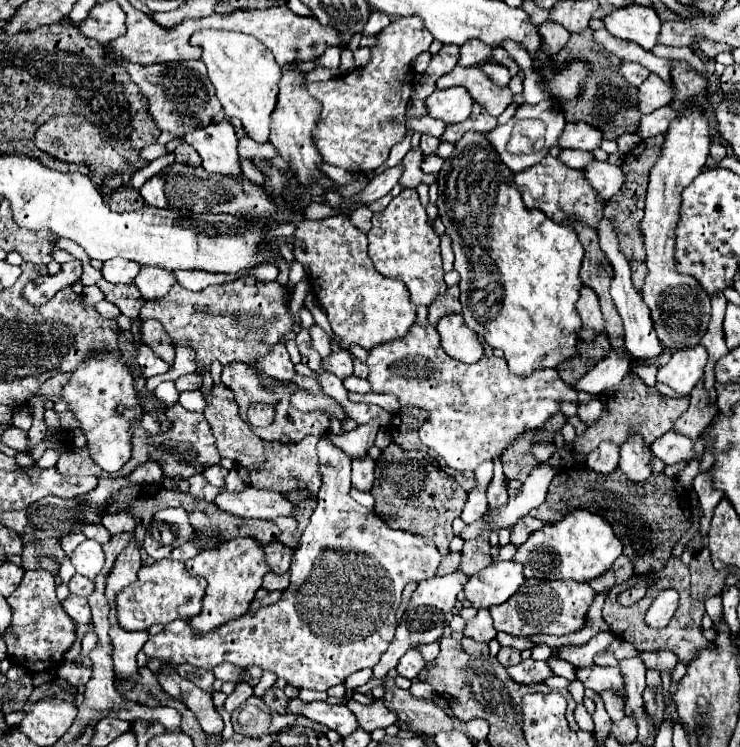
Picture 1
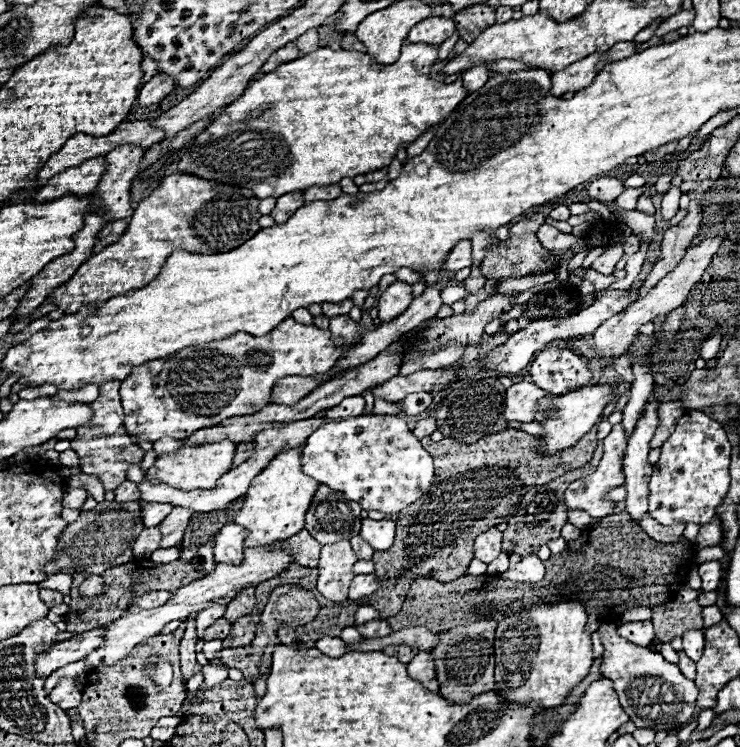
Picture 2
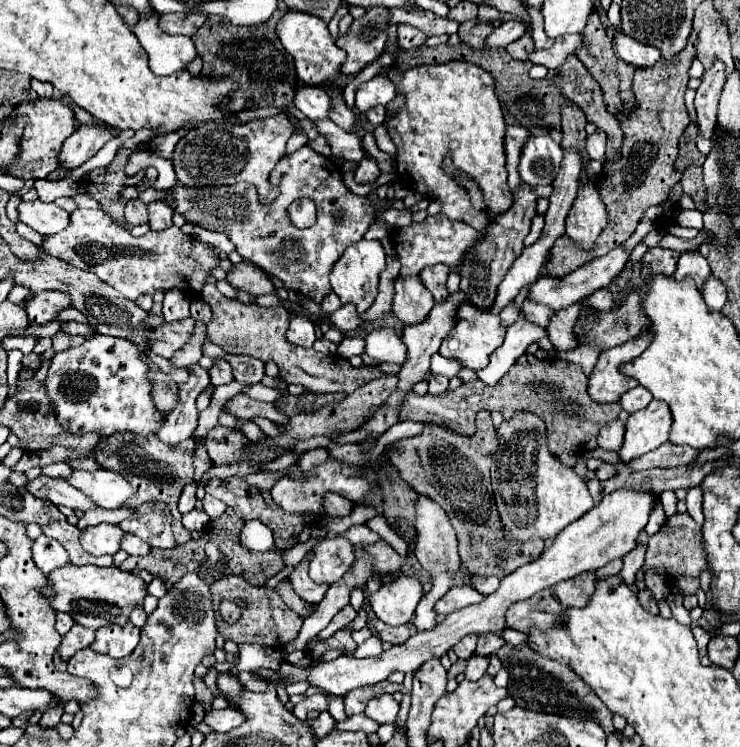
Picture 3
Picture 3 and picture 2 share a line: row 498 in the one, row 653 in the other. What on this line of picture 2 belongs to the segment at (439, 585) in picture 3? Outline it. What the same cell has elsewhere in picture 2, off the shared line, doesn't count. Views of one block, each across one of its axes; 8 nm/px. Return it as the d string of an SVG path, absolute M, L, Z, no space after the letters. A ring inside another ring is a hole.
M420 650L410 662L408 662L408 674L422 682L424 688L428 688L430 692L438 692L438 680L436 680L436 666L434 666L434 658L428 650Z

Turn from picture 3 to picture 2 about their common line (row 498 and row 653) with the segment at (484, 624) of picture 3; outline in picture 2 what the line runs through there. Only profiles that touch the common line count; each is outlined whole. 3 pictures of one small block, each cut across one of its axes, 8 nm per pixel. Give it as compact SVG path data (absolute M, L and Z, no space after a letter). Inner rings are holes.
M602 624L600 636L604 644L600 672L604 678L612 680L614 690L620 696L620 704L638 728L676 730L678 726L684 726L692 720L698 688L692 680L682 676L678 666L666 662L658 652L618 636L616 624Z

